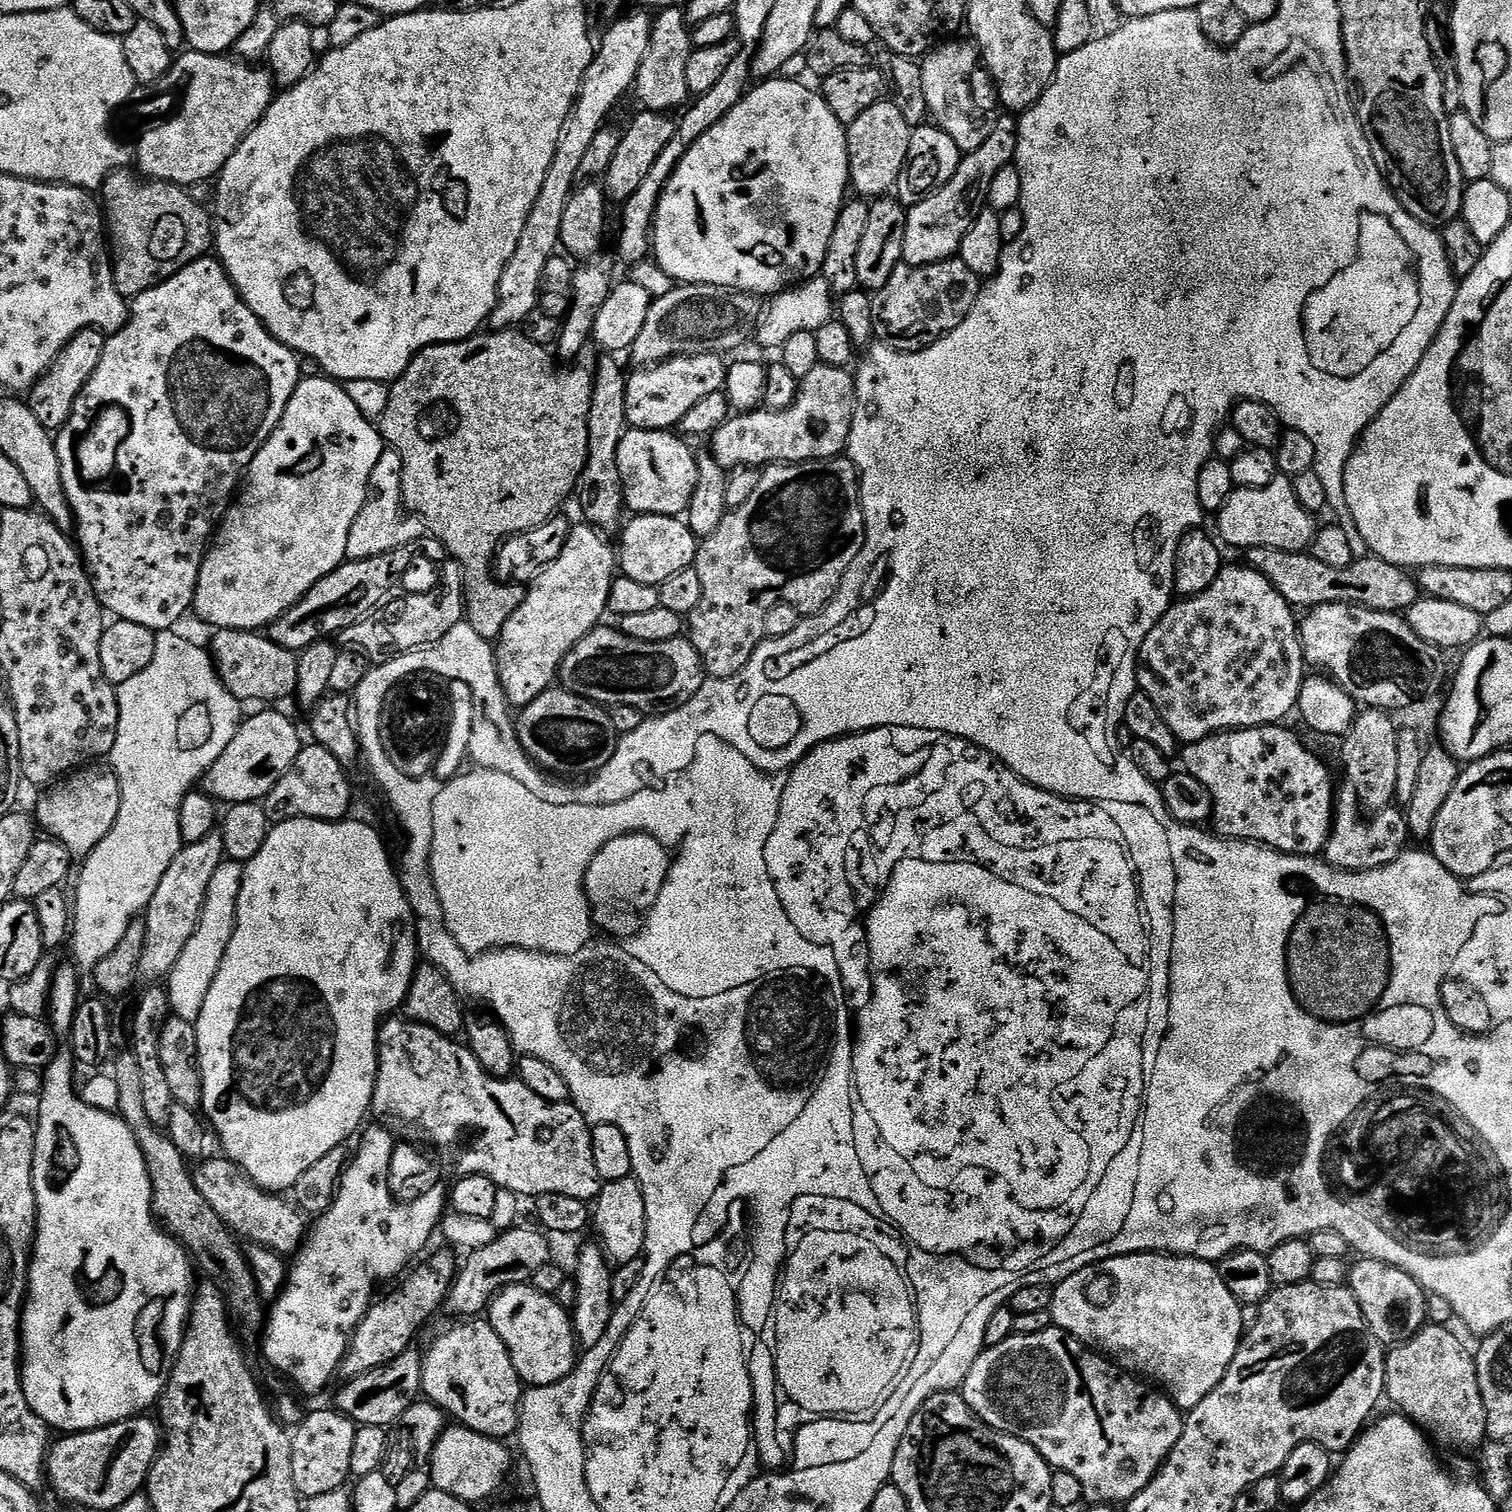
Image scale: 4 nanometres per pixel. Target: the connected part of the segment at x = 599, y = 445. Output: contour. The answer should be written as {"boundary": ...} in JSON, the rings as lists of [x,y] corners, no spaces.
{"boundary":[[[601,355],[592,376],[592,397],[588,415],[588,457],[586,466],[576,483],[575,499],[580,499],[583,519],[597,530],[619,525],[620,511],[625,511],[624,486],[620,483],[620,471],[616,465],[616,451],[626,431],[626,372],[620,369],[615,355]]]}

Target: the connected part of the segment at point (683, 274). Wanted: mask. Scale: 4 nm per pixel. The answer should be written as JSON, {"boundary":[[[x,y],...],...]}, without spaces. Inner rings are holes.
{"boundary":[[[769,78],[757,83],[757,88],[745,91],[744,97],[729,110],[724,117],[710,126],[708,130],[688,147],[684,157],[676,163],[676,168],[664,183],[660,200],[654,209],[654,227],[650,235],[650,248],[654,261],[662,271],[680,284],[709,284],[731,288],[734,292],[747,292],[756,298],[771,298],[778,292],[794,284],[821,275],[830,242],[830,234],[836,225],[836,219],[846,204],[844,191],[849,191],[847,134],[845,125],[826,106],[819,91],[811,92],[804,84],[796,80]]]}

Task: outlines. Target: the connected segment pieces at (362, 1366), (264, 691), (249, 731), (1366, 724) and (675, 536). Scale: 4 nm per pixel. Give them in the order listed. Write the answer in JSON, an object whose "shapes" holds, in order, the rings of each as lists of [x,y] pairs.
{"shapes":[[[[440,1252],[426,1264],[403,1277],[404,1285],[393,1296],[385,1300],[377,1299],[356,1327],[356,1333],[340,1364],[339,1375],[344,1378],[361,1376],[378,1366],[394,1362],[402,1353],[413,1347],[412,1339],[420,1332],[420,1327],[449,1299],[452,1282],[458,1273],[458,1260],[448,1252]]],[[[222,628],[211,634],[210,655],[216,665],[216,673],[236,700],[284,700],[295,693],[298,682],[297,653],[278,646],[256,630],[243,632],[237,628]]],[[[256,712],[241,723],[234,738],[230,738],[230,746],[218,754],[218,762],[204,775],[203,791],[224,806],[263,801],[264,796],[278,786],[278,778],[294,766],[301,747],[300,732],[290,717],[280,712]]],[[[1364,708],[1357,711],[1352,724],[1344,733],[1340,744],[1340,760],[1344,763],[1344,774],[1352,786],[1355,803],[1368,814],[1375,814],[1389,807],[1395,801],[1396,777],[1398,767],[1398,724],[1391,720],[1389,713],[1383,708]]],[[[636,514],[628,525],[623,525],[624,533],[618,544],[618,568],[634,582],[659,585],[666,582],[678,570],[693,567],[696,562],[698,537],[688,528],[683,519],[674,516],[645,516]]]]}

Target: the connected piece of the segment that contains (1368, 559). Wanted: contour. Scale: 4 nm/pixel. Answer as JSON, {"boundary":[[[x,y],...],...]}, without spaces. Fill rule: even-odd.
{"boundary":[[[1249,548],[1246,556],[1248,556],[1247,563],[1257,568],[1274,586],[1274,590],[1278,590],[1278,594],[1282,594],[1282,598],[1286,598],[1286,602],[1297,609],[1311,610],[1320,604],[1359,604],[1361,608],[1400,614],[1418,598],[1418,584],[1409,569],[1399,568],[1397,564],[1391,564],[1371,554],[1361,555],[1353,560],[1350,566],[1326,566],[1307,551],[1283,552],[1277,548]]]}

